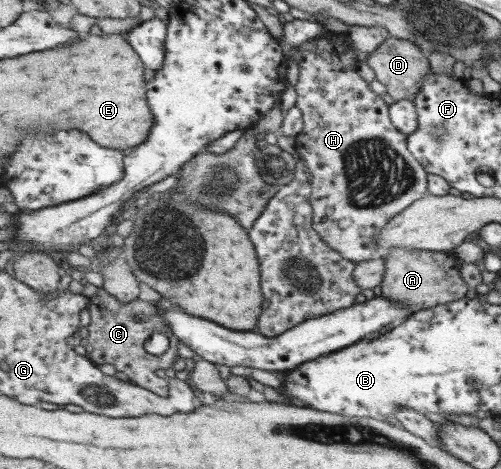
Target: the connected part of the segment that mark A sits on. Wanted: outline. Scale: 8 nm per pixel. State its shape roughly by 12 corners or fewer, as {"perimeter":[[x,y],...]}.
{"perimeter":[[391,247],[380,293],[411,311],[465,297],[455,252]]}

